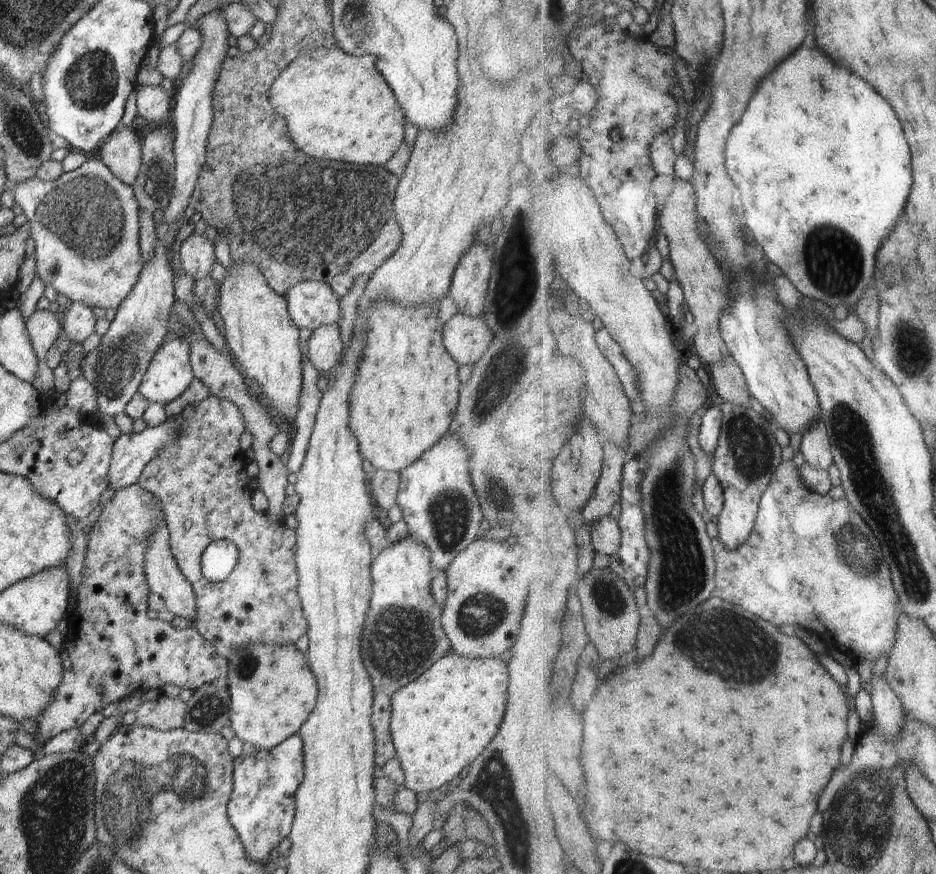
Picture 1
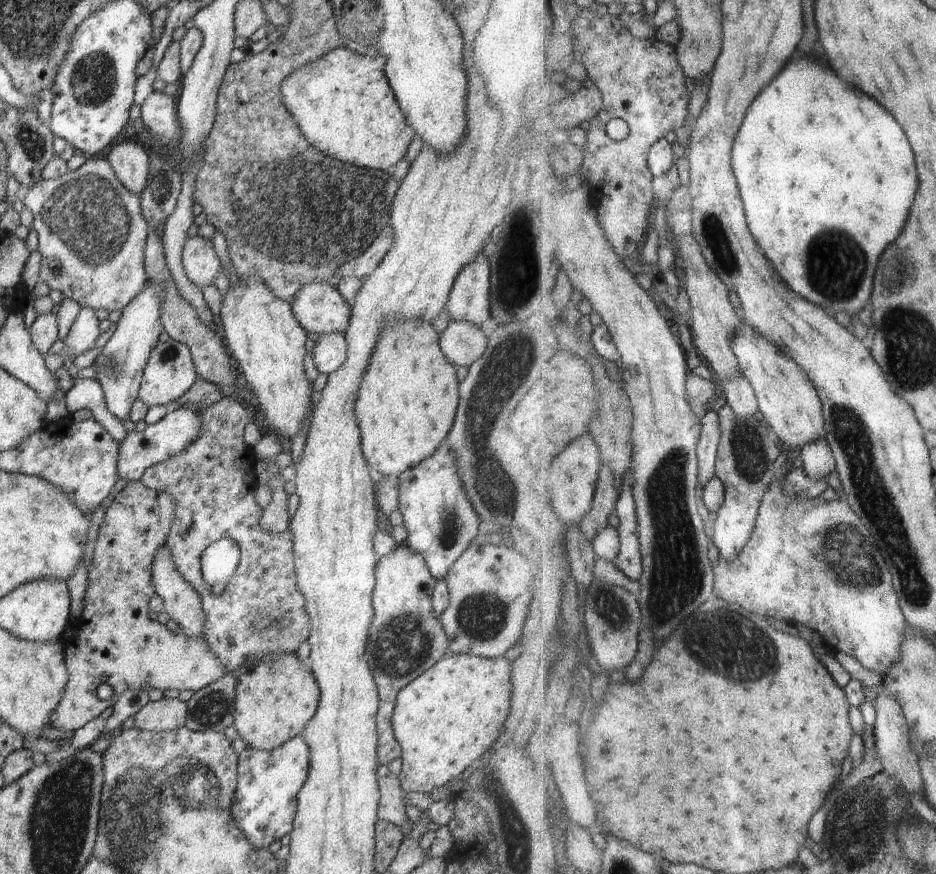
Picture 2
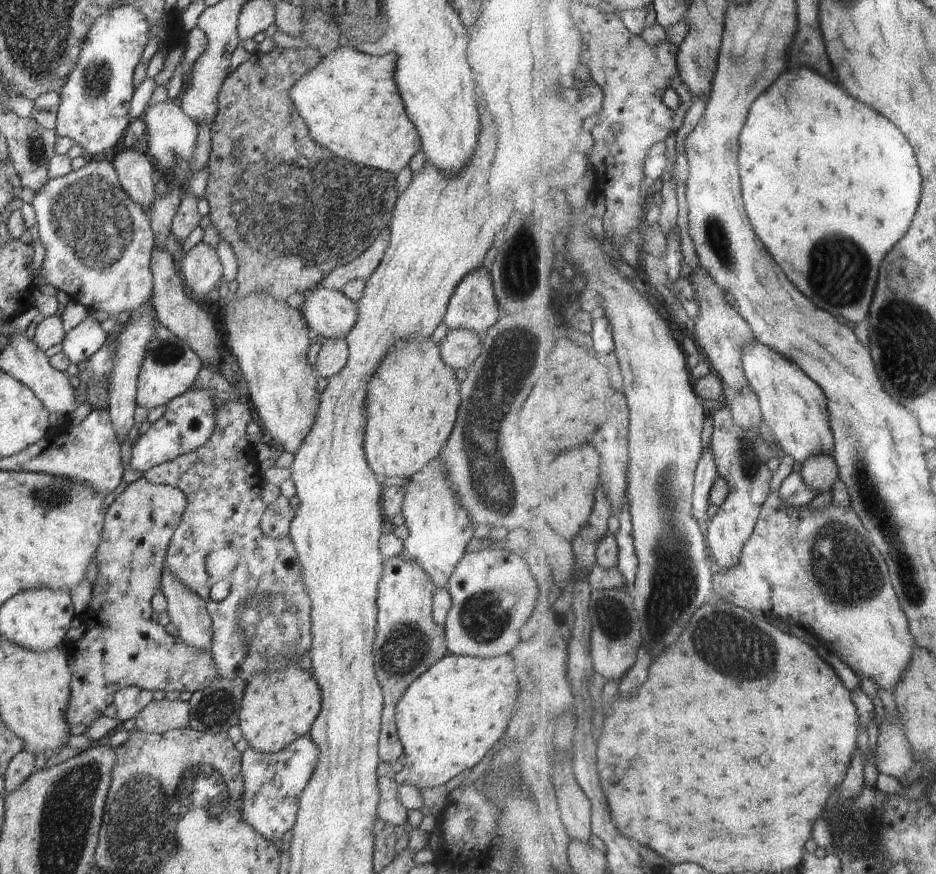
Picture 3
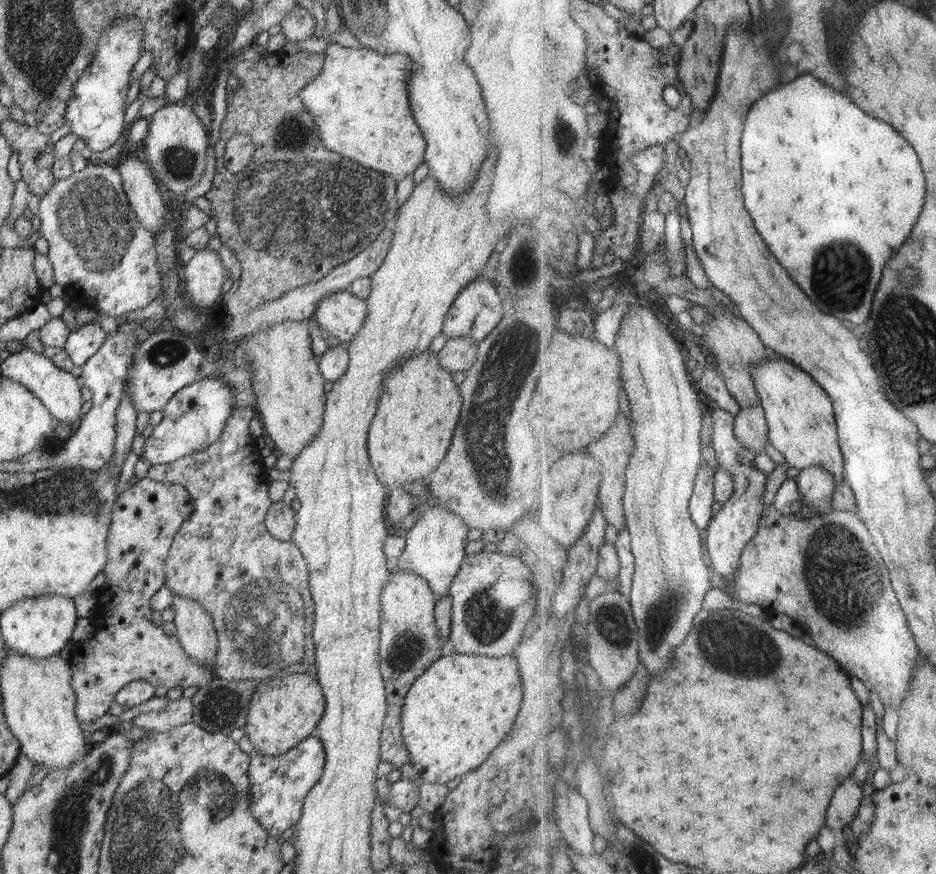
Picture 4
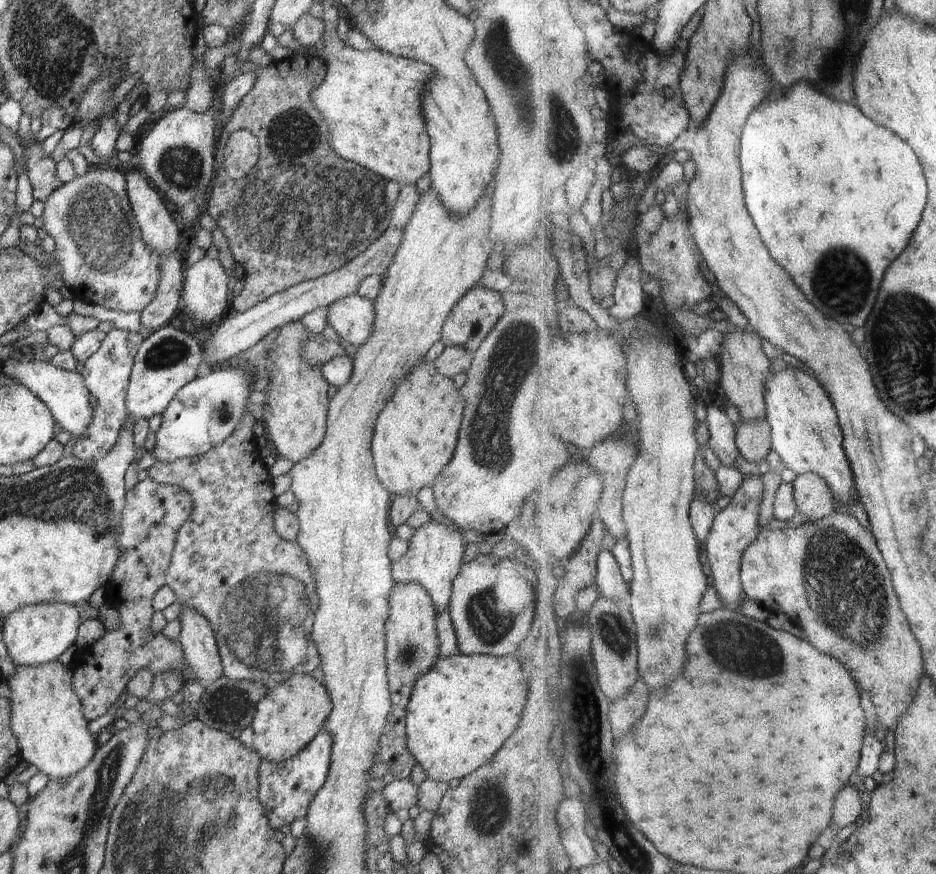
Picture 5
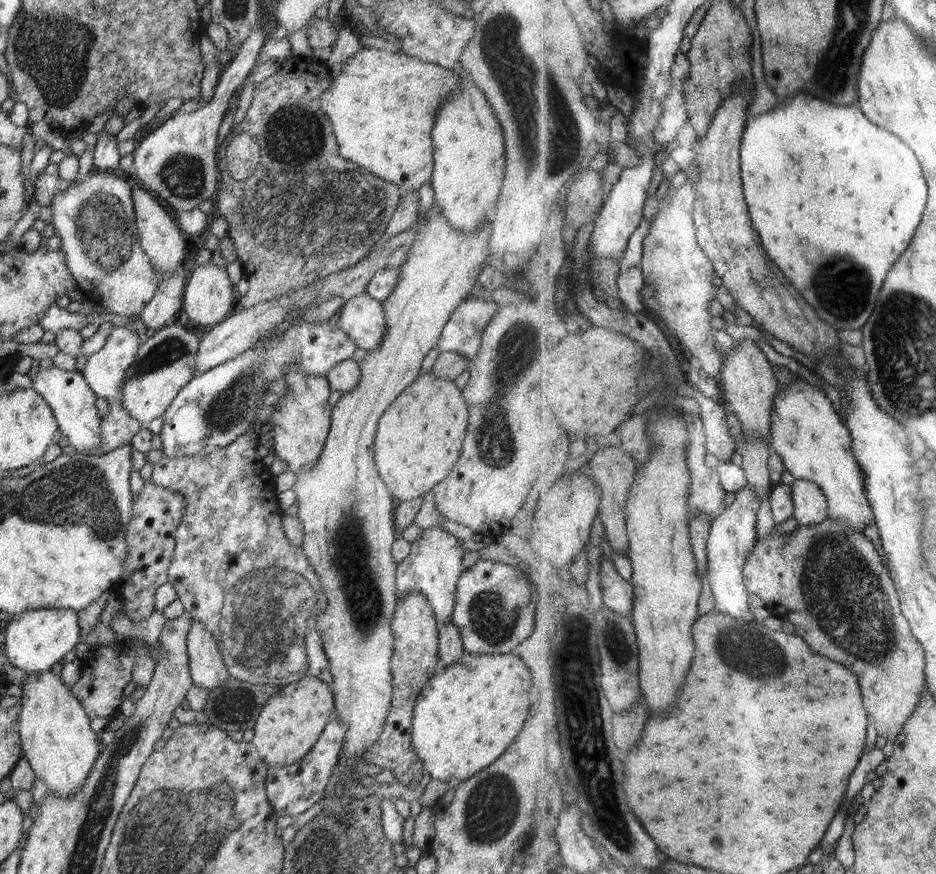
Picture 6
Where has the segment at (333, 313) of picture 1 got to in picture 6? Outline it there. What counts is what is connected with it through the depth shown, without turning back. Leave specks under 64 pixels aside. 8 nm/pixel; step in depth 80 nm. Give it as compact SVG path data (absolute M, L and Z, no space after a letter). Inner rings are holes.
M366 293L356 296L342 306L340 310L339 326L354 340L354 344L358 349L364 349L368 352L380 348L384 334L386 334L386 314L384 314L384 306L380 302L369 298Z

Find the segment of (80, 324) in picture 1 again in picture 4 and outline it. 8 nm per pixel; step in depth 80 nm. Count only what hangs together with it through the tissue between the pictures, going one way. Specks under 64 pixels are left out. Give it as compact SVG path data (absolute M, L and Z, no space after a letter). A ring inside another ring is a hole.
M87 323L74 332L69 331L63 349L74 365L82 366L102 346L107 335L100 324Z

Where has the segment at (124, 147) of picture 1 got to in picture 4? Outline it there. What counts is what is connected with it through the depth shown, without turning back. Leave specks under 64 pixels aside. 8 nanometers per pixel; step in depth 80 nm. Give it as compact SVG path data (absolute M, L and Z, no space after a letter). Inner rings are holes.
M124 156L114 165L123 180L123 189L132 210L151 235L165 227L166 205L162 201L158 182L149 166L138 158Z

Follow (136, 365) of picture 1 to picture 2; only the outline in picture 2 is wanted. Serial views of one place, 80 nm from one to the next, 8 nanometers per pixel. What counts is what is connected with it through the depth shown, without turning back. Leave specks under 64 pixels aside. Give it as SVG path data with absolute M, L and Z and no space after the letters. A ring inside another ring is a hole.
M148 279L141 293L121 310L122 314L116 323L116 330L93 362L92 368L96 371L94 380L102 387L107 409L121 422L129 418L131 406L138 398L143 370L147 365L149 354L158 344L158 337L162 334L160 311L164 295L164 287Z

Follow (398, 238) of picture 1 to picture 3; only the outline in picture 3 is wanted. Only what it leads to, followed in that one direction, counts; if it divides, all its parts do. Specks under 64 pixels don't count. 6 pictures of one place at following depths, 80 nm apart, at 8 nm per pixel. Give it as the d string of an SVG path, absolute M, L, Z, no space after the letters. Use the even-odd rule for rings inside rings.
M384 229L380 236L359 256L351 260L348 264L333 268L332 272L325 276L322 282L316 287L326 287L340 291L343 284L354 279L368 280L368 277L376 270L380 264L386 249L388 248L391 232Z

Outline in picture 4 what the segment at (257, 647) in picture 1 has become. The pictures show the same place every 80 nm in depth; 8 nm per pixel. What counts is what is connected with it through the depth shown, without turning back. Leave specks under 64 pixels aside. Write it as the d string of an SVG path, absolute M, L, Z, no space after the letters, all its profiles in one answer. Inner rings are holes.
M306 673L277 675L261 681L252 693L245 734L253 746L253 752L275 757L284 754L305 738L314 734L319 720L324 714L326 701L323 690L316 678Z

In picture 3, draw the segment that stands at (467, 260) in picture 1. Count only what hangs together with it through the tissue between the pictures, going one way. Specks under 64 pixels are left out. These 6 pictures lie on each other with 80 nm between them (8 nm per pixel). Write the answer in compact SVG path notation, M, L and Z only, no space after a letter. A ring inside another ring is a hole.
M482 266L459 282L449 298L443 322L448 329L468 329L482 338L499 317L491 276Z

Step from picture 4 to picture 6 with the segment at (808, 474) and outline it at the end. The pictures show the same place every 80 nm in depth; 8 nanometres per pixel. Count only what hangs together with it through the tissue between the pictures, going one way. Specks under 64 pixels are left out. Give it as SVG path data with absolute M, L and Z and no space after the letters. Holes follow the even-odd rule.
M798 479L792 486L796 508L794 518L800 526L816 526L829 519L828 498L816 482Z

